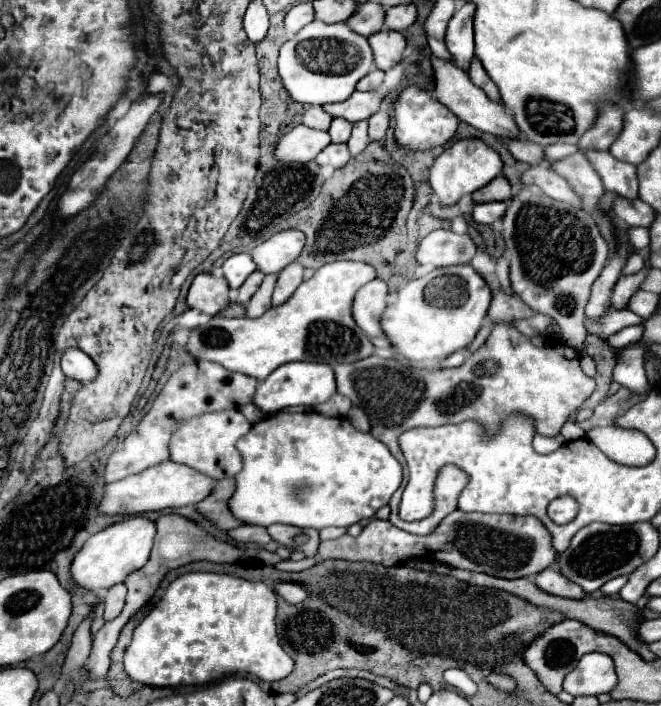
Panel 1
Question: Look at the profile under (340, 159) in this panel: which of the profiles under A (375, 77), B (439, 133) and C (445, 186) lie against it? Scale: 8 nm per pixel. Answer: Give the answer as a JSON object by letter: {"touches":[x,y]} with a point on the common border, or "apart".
{"A":"apart","B":"apart","C":"apart"}

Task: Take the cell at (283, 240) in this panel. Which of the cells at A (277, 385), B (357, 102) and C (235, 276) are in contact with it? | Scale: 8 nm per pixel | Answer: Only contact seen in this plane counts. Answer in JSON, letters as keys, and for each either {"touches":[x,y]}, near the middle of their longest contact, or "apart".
{"A":"apart","B":"apart","C":{"touches":[254,263]}}

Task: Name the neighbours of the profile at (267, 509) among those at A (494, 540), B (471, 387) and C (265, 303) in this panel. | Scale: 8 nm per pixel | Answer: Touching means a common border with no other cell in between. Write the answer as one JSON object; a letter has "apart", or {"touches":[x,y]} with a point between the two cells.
{"A":{"touches":[294,526]},"B":{"touches":[394,457]},"C":"apart"}

